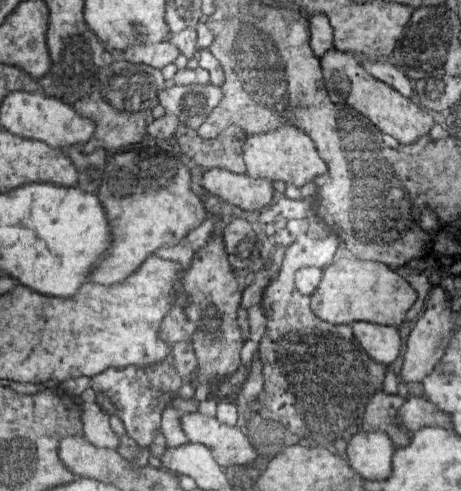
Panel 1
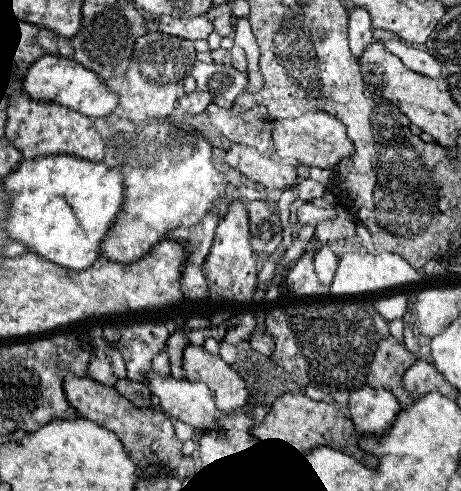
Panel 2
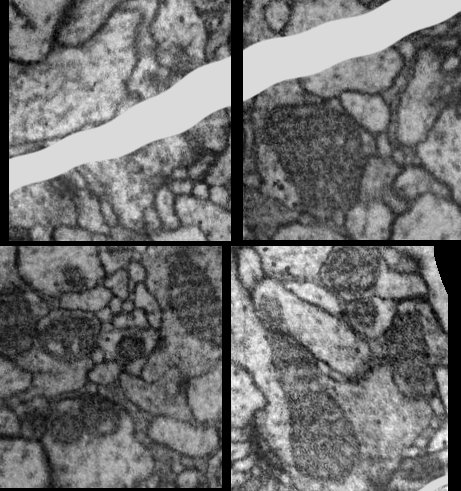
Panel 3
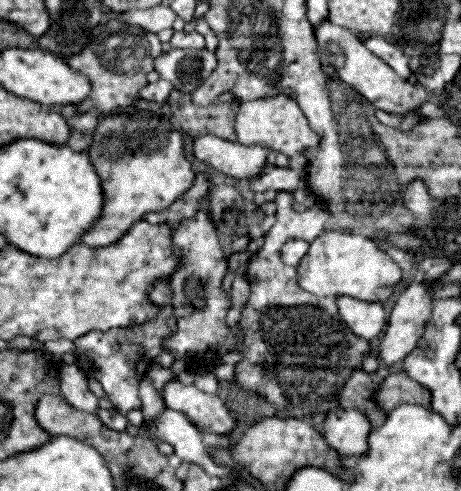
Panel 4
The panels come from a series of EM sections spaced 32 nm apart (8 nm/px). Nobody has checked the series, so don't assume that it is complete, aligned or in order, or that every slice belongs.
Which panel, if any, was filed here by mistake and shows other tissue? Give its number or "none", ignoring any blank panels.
none

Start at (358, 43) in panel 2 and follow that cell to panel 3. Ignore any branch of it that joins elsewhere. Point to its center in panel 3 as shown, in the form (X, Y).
(250, 272)

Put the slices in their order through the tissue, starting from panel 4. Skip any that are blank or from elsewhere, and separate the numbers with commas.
4, 1, 3, 2

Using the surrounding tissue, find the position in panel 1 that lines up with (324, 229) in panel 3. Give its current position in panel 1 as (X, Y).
(325, 454)

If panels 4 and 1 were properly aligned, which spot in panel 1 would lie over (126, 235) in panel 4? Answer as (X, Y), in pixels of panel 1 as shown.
(140, 270)

